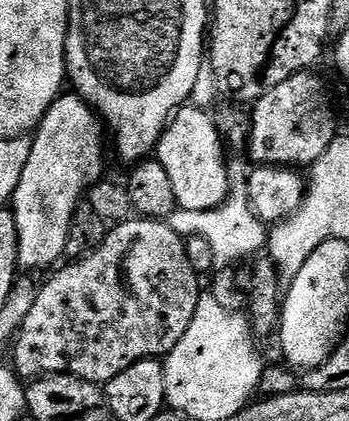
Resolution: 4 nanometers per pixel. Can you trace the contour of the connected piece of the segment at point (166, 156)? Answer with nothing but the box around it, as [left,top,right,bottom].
[157,104,233,212]

